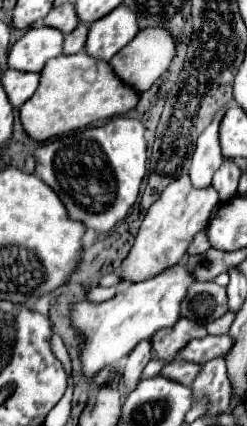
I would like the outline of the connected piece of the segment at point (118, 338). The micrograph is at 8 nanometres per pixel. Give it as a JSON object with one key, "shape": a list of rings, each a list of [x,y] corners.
{"shape":[[[177,263],[151,279],[129,283],[109,301],[85,301],[81,305],[73,305],[75,329],[79,329],[85,337],[81,349],[81,367],[85,377],[93,377],[99,369],[113,365],[115,361],[131,353],[137,343],[153,337],[153,333],[157,333],[159,329],[173,327],[181,317],[179,307],[191,283],[195,283],[193,271],[189,271],[183,263]]]}

